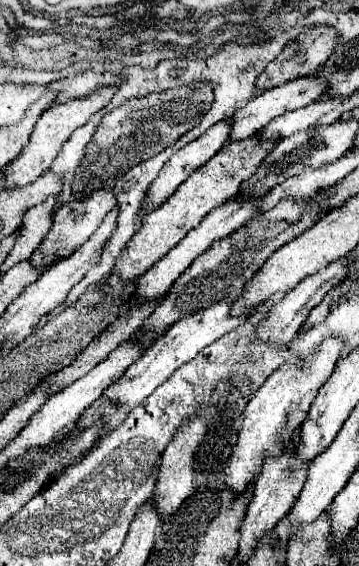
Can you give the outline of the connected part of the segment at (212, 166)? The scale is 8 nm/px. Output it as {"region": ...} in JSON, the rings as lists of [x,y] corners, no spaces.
{"region":[[[251,136],[241,142],[225,142],[223,150],[219,150],[217,156],[195,170],[195,174],[191,174],[187,182],[183,182],[163,206],[143,218],[141,228],[133,234],[131,242],[117,258],[109,276],[119,274],[119,278],[139,278],[141,274],[145,274],[145,270],[149,270],[159,258],[163,258],[163,254],[167,254],[181,238],[185,238],[187,232],[195,228],[215,206],[221,206],[231,196],[235,196],[239,184],[255,174],[257,166],[273,150],[273,146],[275,142],[261,142],[259,136]]]}

